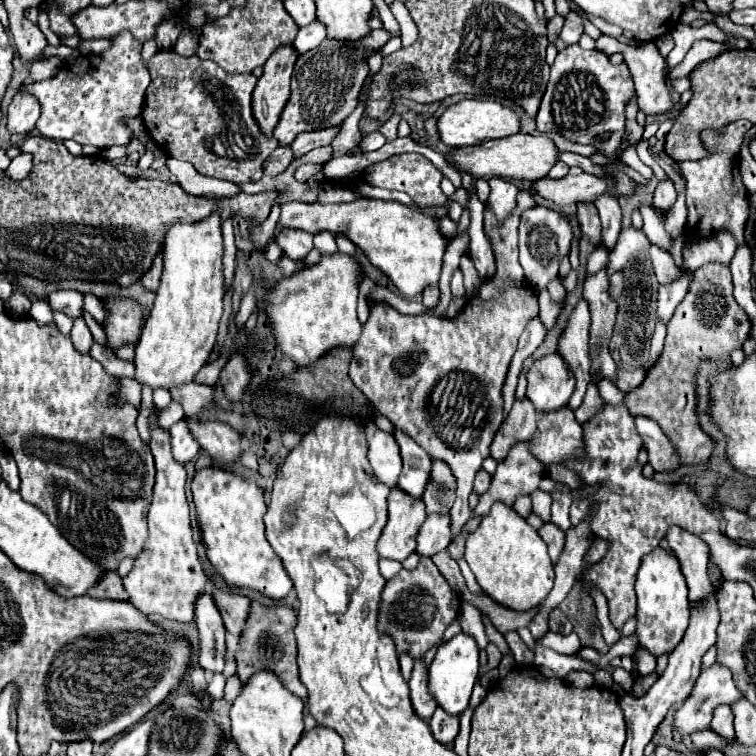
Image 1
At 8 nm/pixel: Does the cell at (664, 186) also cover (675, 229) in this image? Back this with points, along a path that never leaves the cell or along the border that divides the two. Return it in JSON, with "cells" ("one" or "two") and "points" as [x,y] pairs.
{"cells":"two","points":[[662,214],[668,212],[668,209],[672,208],[673,204],[677,199],[677,194]]}

